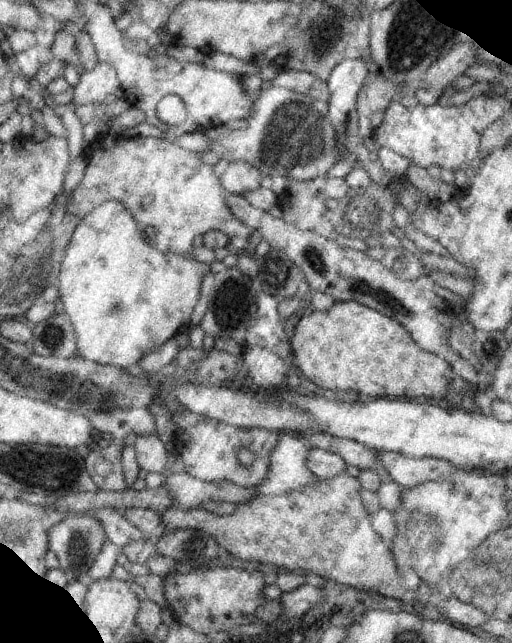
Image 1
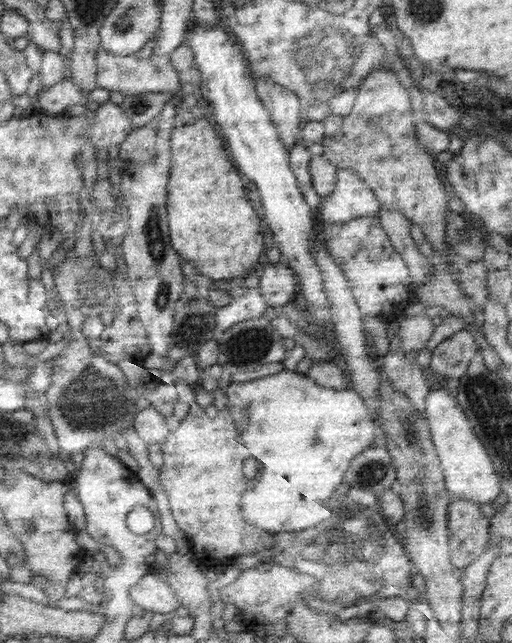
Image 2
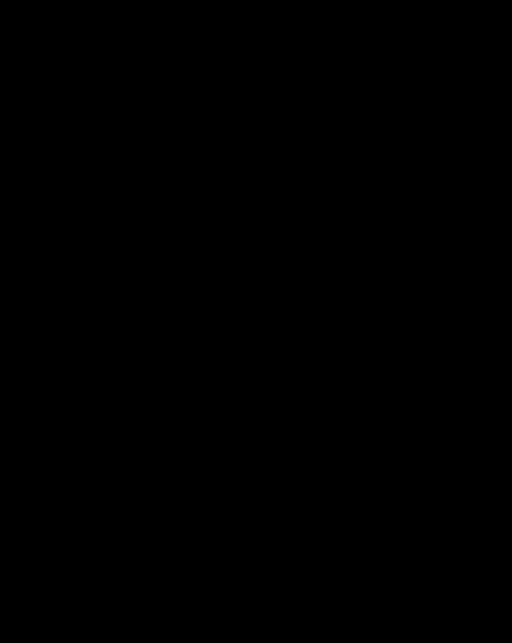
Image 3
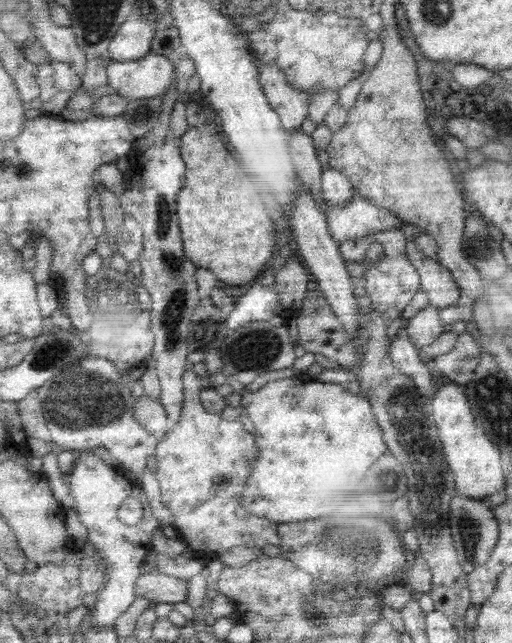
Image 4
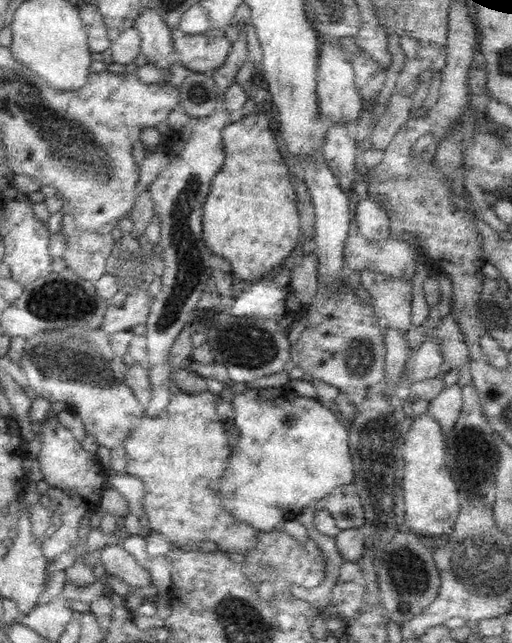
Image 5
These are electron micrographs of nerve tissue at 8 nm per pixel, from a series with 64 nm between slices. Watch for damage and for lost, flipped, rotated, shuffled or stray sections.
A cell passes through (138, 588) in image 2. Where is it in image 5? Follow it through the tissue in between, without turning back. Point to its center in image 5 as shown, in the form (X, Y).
(117, 563)

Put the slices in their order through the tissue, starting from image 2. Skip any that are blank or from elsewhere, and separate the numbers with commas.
2, 1, 4, 5

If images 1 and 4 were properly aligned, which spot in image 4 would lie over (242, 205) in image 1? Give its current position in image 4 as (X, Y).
(168, 399)

